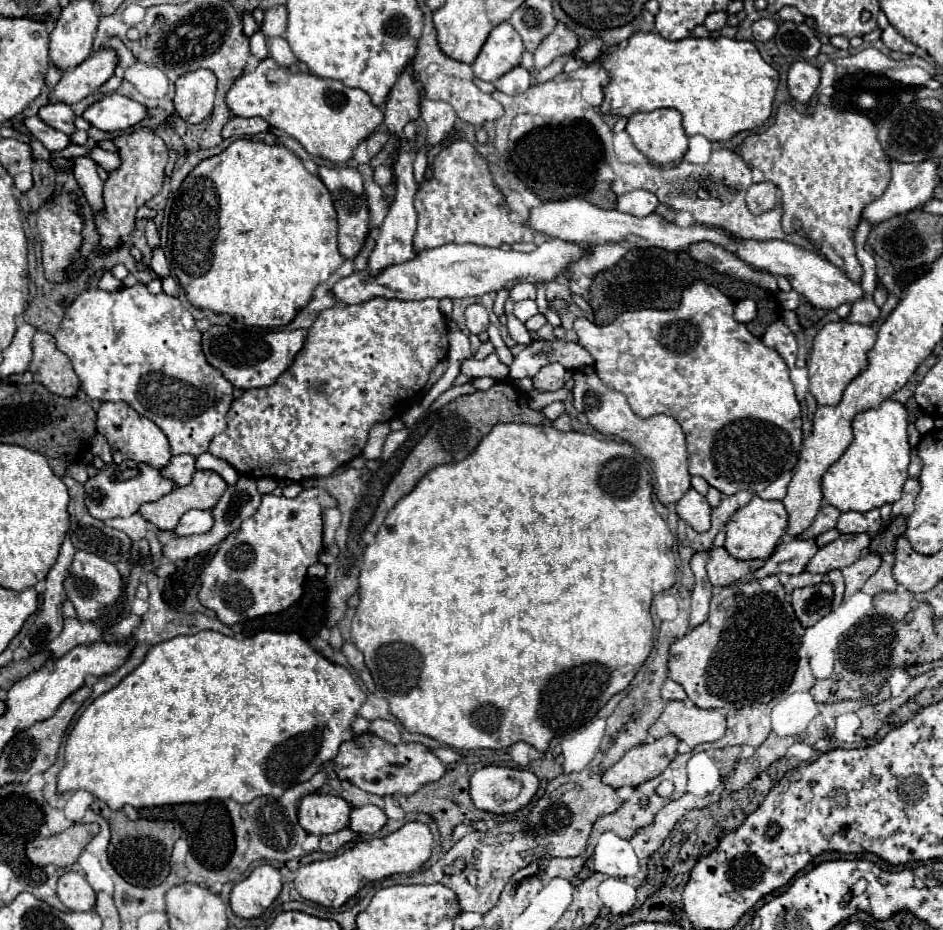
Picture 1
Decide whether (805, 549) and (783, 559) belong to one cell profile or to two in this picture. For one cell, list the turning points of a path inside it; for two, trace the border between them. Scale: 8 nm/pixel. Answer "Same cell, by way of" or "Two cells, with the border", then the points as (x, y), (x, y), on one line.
Same cell, by way of (792, 551)

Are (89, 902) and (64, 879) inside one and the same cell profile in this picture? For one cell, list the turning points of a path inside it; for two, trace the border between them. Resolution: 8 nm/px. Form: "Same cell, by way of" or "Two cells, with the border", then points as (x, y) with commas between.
Same cell, by way of (82, 892)

